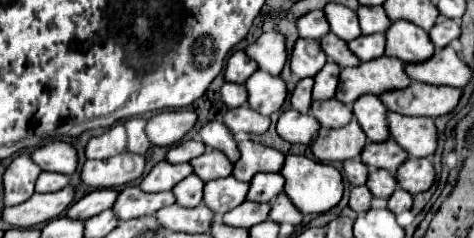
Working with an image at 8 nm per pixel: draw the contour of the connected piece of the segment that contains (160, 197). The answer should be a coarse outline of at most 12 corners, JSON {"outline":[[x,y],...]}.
{"outline":[[126,186],[114,214],[120,220],[156,214],[174,204],[172,192],[146,194]]}

